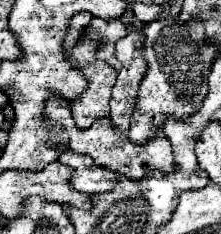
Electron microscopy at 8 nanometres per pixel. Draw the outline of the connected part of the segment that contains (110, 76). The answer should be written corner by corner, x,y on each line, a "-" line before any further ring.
96,61
94,65
86,65
86,71
82,71
84,77
88,77
88,89
72,101
72,115
76,125
90,127
96,117
106,117
110,113
108,101
110,101
110,89
116,81
116,71
110,69
106,63

